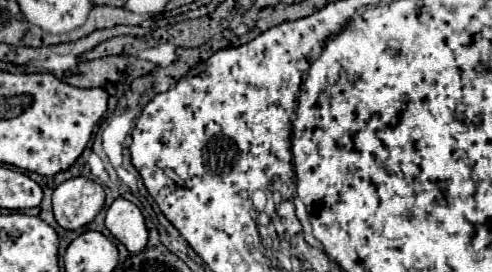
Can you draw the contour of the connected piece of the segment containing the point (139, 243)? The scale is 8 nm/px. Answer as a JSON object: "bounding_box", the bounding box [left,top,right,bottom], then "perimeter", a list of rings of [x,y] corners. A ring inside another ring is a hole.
{"bounding_box":[105,199,147,253],"perimeter":[[[117,199],[107,211],[105,225],[115,239],[119,239],[131,253],[139,253],[147,243],[147,229],[141,211],[125,201]]]}

